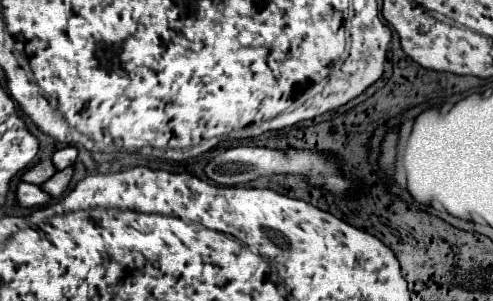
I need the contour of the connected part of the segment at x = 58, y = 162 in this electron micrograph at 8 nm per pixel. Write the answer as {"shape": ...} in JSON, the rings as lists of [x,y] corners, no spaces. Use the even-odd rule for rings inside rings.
{"shape":[[[64,147],[64,149],[60,149],[60,151],[56,151],[52,155],[52,163],[54,163],[54,167],[58,171],[62,171],[62,169],[66,169],[66,167],[70,167],[74,163],[76,155],[78,155],[76,147]]]}

